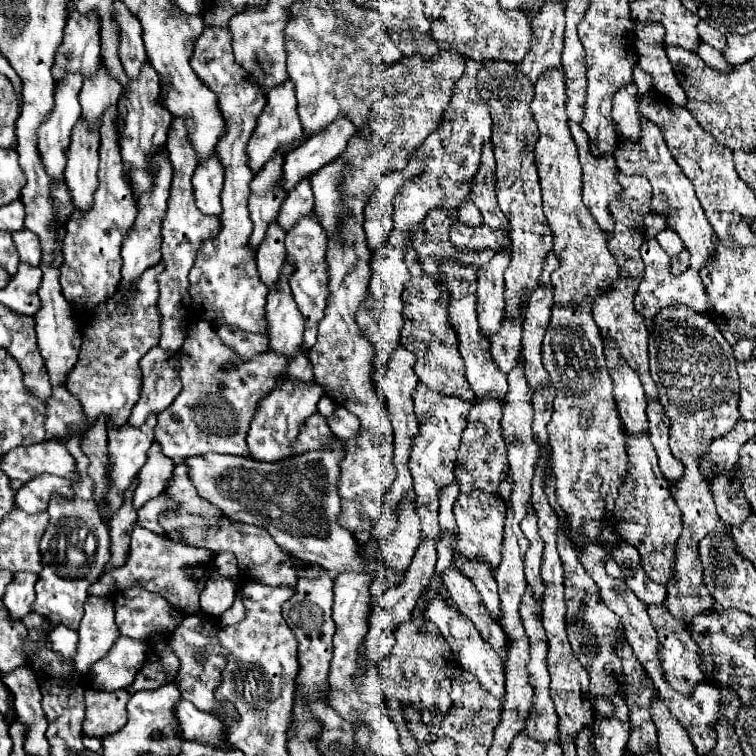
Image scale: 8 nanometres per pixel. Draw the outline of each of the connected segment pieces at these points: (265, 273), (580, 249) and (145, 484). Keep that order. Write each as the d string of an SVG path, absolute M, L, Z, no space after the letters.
M272 222L266 230L266 238L262 240L256 252L256 264L258 264L260 278L270 292L278 290L278 280L282 276L282 266L286 260L286 248L282 246L284 236L286 232L276 222Z
M560 68L546 70L542 78L534 84L534 120L540 130L540 138L534 148L534 160L540 176L542 198L544 198L544 214L554 232L554 254L558 254L558 270L550 276L554 302L568 306L570 300L582 298L600 298L610 290L610 286L618 280L618 264L616 258L608 250L606 234L598 228L592 214L586 210L582 202L582 168L578 160L578 152L568 130L568 116L564 110L566 94L564 94L564 72Z
M154 442L148 450L148 460L138 472L138 486L132 496L132 506L138 510L144 502L156 498L166 488L166 482L172 476L174 462L162 454L158 444Z

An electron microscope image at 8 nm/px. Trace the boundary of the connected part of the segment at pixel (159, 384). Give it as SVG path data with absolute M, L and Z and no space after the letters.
M154 346L140 362L142 388L140 400L134 404L128 418L130 426L142 426L150 414L166 410L180 392L178 378L178 352Z

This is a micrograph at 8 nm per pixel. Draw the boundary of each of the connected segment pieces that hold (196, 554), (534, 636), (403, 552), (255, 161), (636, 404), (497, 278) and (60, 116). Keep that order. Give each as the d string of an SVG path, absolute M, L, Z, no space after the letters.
M132 526L130 534L130 550L126 564L114 566L114 570L106 570L92 586L90 586L90 596L108 596L116 590L130 588L132 584L142 584L152 592L158 592L164 596L176 610L196 614L200 612L198 596L204 588L204 582L208 580L210 570L202 568L204 564L212 564L214 554L202 550L202 548L186 548L184 544L176 544L168 540L162 534L154 534L152 530L146 530L144 526Z
M526 590L520 606L520 616L526 628L526 634L530 638L530 662L528 662L528 672L530 672L530 684L534 686L534 700L530 708L530 716L526 720L526 734L530 738L536 738L538 742L556 742L558 744L558 714L554 710L554 702L550 698L550 674L546 670L546 632L540 622L540 602Z
M414 490L404 498L402 510L400 510L400 526L390 536L390 540L384 544L380 558L388 568L394 568L396 572L404 572L410 564L414 550L420 544L420 520L414 514Z
M286 80L282 86L276 86L274 90L268 92L268 102L262 110L262 114L258 116L258 122L256 122L256 128L254 128L254 134L250 136L248 140L248 146L246 146L246 156L248 156L248 166L254 174L258 174L256 170L260 170L268 160L272 160L272 156L286 148L286 146L292 146L294 142L298 142L302 138L302 126L300 126L300 120L298 120L298 114L296 114L296 98L294 98L294 86L290 84L290 80Z
M604 342L604 354L610 368L610 376L614 380L614 398L618 402L618 410L628 434L646 434L646 396L642 390L642 382L634 370L624 366L622 358L618 358L618 348L612 342Z
M498 252L478 270L478 324L484 338L494 336L504 318L504 270L510 264L508 252Z
M66 74L62 82L58 82L58 90L54 94L54 110L50 112L48 120L38 128L38 150L42 156L42 162L46 166L46 172L52 180L62 182L64 180L64 166L66 166L66 150L70 146L70 134L74 124L80 118L80 104L78 104L78 92L82 88L82 74Z

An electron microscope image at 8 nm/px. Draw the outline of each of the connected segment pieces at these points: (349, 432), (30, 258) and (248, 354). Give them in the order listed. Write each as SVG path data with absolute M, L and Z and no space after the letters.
M336 406L336 412L332 414L332 418L328 418L328 426L342 442L354 440L358 436L358 430L360 430L358 418L354 418L354 414L350 414L342 406Z
M26 228L18 230L18 232L12 232L12 240L18 248L18 254L20 254L20 262L26 262L30 266L38 266L40 264L40 256L42 256L42 250L40 250L40 242L38 242L38 236Z
M216 326L214 328L224 346L230 346L238 358L254 358L268 350L268 338L264 334L250 334L238 330L236 326Z

